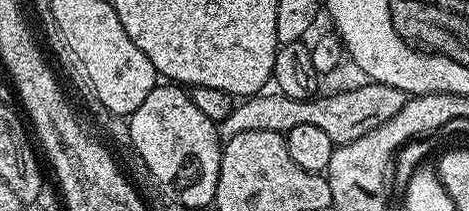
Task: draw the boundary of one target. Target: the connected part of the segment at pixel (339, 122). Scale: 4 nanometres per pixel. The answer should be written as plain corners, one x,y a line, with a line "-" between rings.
364,81
364,86
355,86
352,90
339,90
336,94
320,93
313,98
293,100
278,92
260,92
249,98
236,101
234,110
225,116
225,120
217,123
220,139
241,136
241,132
277,132
286,136
293,128
301,124
313,124
322,128
336,146
344,146
353,140
361,140
367,132
373,132
381,124
385,124
391,116
397,116
407,103
408,94
393,88
389,84

